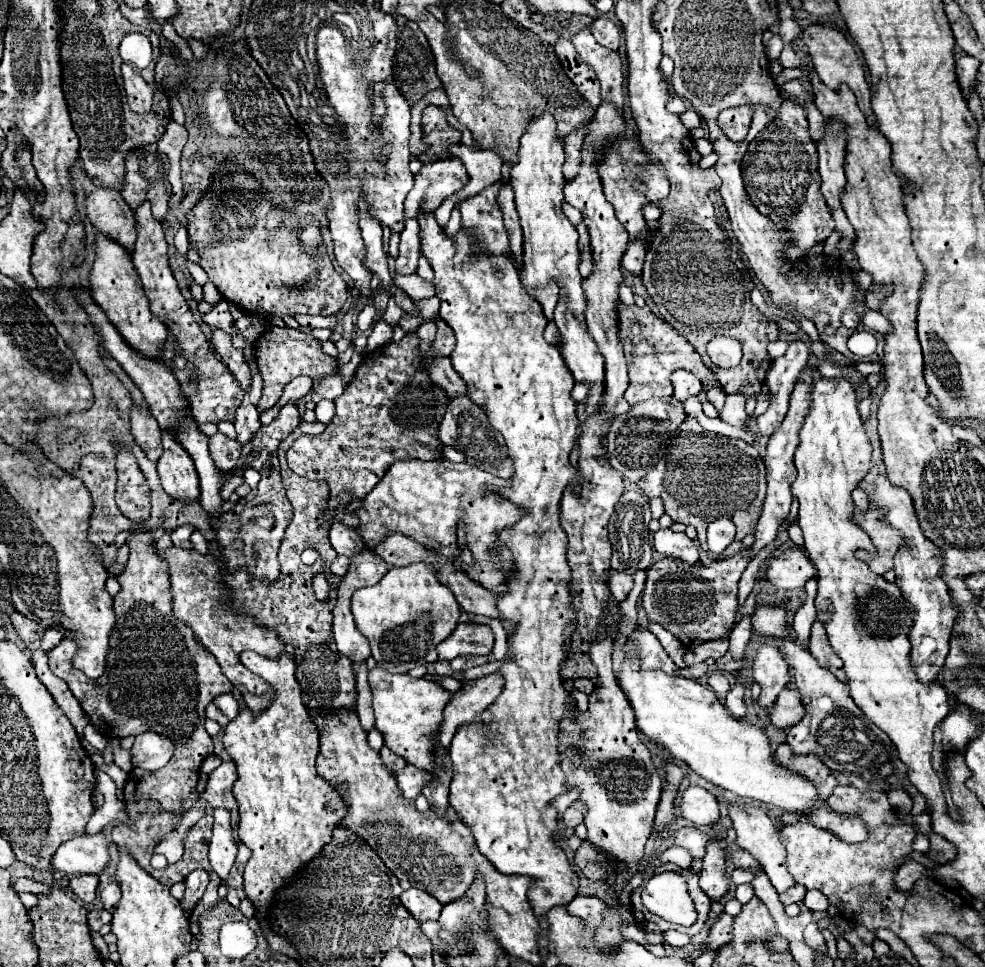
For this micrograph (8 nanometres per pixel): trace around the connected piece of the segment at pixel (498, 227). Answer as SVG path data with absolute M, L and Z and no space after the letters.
M504 163L498 184L492 184L478 196L460 204L462 228L478 238L474 248L484 250L486 254L502 254L502 248L508 248L508 232L502 224L502 212L498 206L498 190L510 180L511 169L511 164Z

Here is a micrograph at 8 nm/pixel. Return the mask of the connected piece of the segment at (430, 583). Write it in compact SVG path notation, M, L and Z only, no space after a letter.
M410 564L406 568L392 568L384 574L384 578L376 584L376 586L368 586L368 588L360 588L352 594L352 614L354 614L354 622L356 628L368 638L370 648L372 648L372 658L376 660L376 664L386 670L386 662L390 666L390 670L394 674L406 674L412 668L420 666L420 664L428 664L428 662L436 662L438 654L436 654L436 646L446 640L454 628L458 626L460 620L460 606L456 602L456 598L452 596L452 592L448 590L448 586L440 584L432 572L430 564Z

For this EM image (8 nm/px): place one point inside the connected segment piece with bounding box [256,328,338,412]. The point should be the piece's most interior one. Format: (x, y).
(282, 354)

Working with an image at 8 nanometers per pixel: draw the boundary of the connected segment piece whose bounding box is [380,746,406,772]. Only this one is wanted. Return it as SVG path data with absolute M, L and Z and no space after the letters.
M382 746L380 756L382 756L384 766L386 766L388 770L392 770L392 772L398 772L400 768L404 768L404 766L406 766L406 760L404 760L404 758L400 758L400 756L396 756L396 754L392 754L388 746Z

